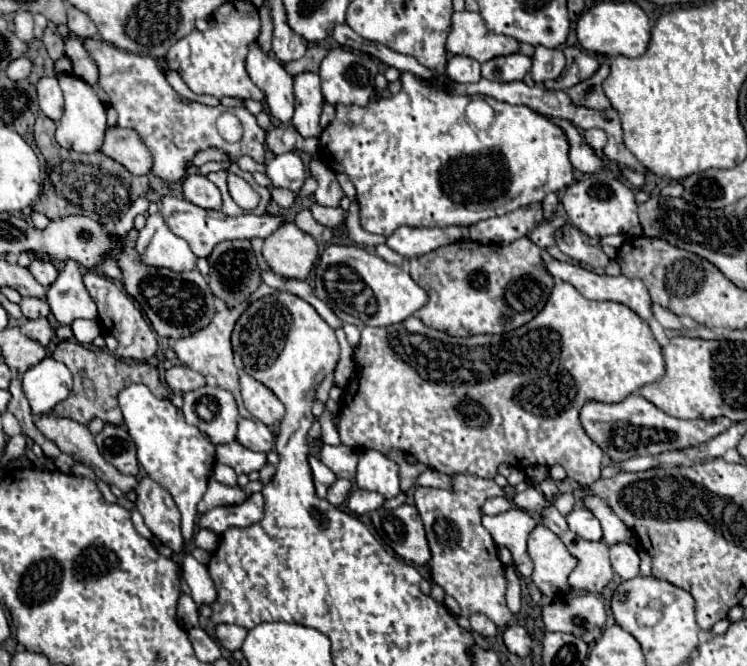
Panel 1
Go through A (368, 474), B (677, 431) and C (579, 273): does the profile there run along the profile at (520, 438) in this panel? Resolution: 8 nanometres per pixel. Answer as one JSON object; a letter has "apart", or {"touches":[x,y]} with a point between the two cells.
{"A":{"touches":[373,449]},"B":{"touches":[585,430]},"C":{"touches":[602,300]}}

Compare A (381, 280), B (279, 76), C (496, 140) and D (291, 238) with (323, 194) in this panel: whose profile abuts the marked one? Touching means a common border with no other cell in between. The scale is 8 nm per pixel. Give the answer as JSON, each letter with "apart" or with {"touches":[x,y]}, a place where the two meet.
{"A":"apart","B":"apart","C":{"touches":[327,166]},"D":"apart"}

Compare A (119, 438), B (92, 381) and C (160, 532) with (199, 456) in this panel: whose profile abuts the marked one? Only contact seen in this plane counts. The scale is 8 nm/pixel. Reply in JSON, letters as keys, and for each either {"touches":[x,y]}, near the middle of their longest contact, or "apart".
{"A":{"touches":[134,444]},"B":{"touches":[129,385]},"C":{"touches":[173,501]}}

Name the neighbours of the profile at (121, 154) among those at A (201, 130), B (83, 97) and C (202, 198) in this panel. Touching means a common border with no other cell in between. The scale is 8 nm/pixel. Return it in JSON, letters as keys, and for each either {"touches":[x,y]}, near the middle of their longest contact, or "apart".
{"A":{"touches":[141,141]},"B":{"touches":[103,139]},"C":"apart"}

